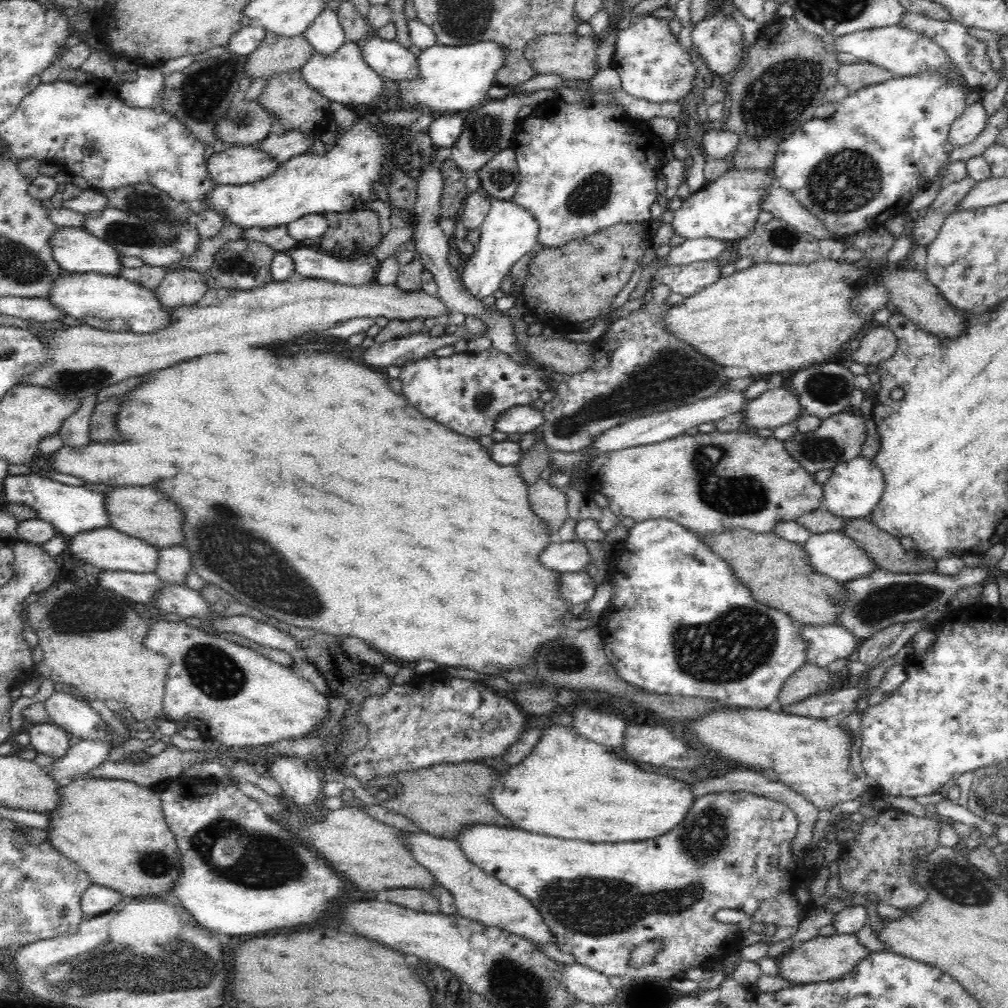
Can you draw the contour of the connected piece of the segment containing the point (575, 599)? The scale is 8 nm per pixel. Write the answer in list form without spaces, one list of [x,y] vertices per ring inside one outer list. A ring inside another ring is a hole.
[[[582,570],[573,573],[561,573],[558,589],[562,591],[562,597],[565,597],[565,602],[569,602],[569,606],[581,609],[592,598],[596,586]]]

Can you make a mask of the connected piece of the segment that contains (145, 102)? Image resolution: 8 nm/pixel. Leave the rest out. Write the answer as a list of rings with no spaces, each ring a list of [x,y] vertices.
[[[137,64],[136,70],[137,79],[132,82],[116,83],[115,93],[126,106],[163,112],[159,106],[159,92],[164,76],[158,71],[158,65]]]

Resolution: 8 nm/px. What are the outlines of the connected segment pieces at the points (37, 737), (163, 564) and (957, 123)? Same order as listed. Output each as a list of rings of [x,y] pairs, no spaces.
[[[54,723],[33,724],[27,732],[29,743],[40,754],[50,754],[55,759],[68,752],[70,736]]]
[[[174,545],[157,547],[157,550],[160,553],[160,558],[158,558],[153,573],[162,583],[184,584],[185,572],[190,570],[188,550]]]
[[[982,100],[967,104],[964,112],[953,122],[948,134],[948,142],[954,148],[974,142],[982,134],[988,122],[988,114],[982,105]]]

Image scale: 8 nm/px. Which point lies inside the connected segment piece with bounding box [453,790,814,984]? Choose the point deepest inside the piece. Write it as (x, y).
(732, 849)

